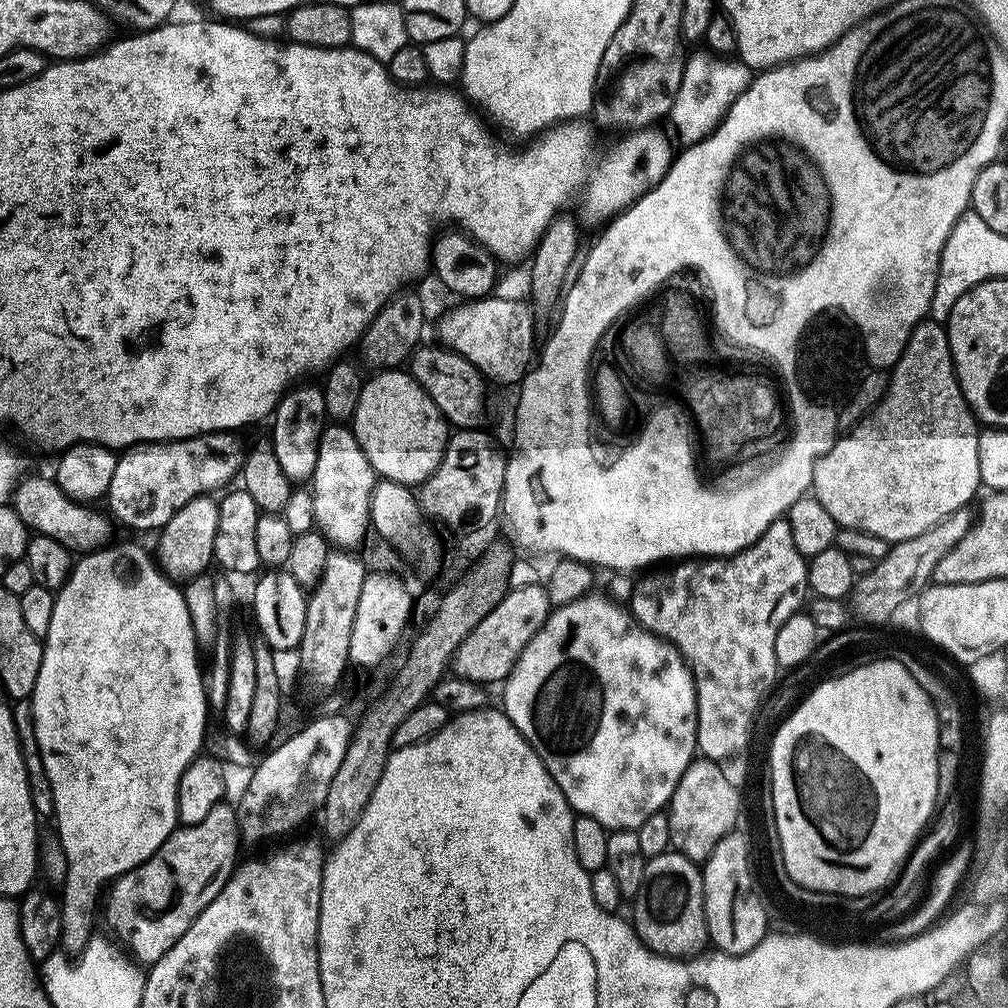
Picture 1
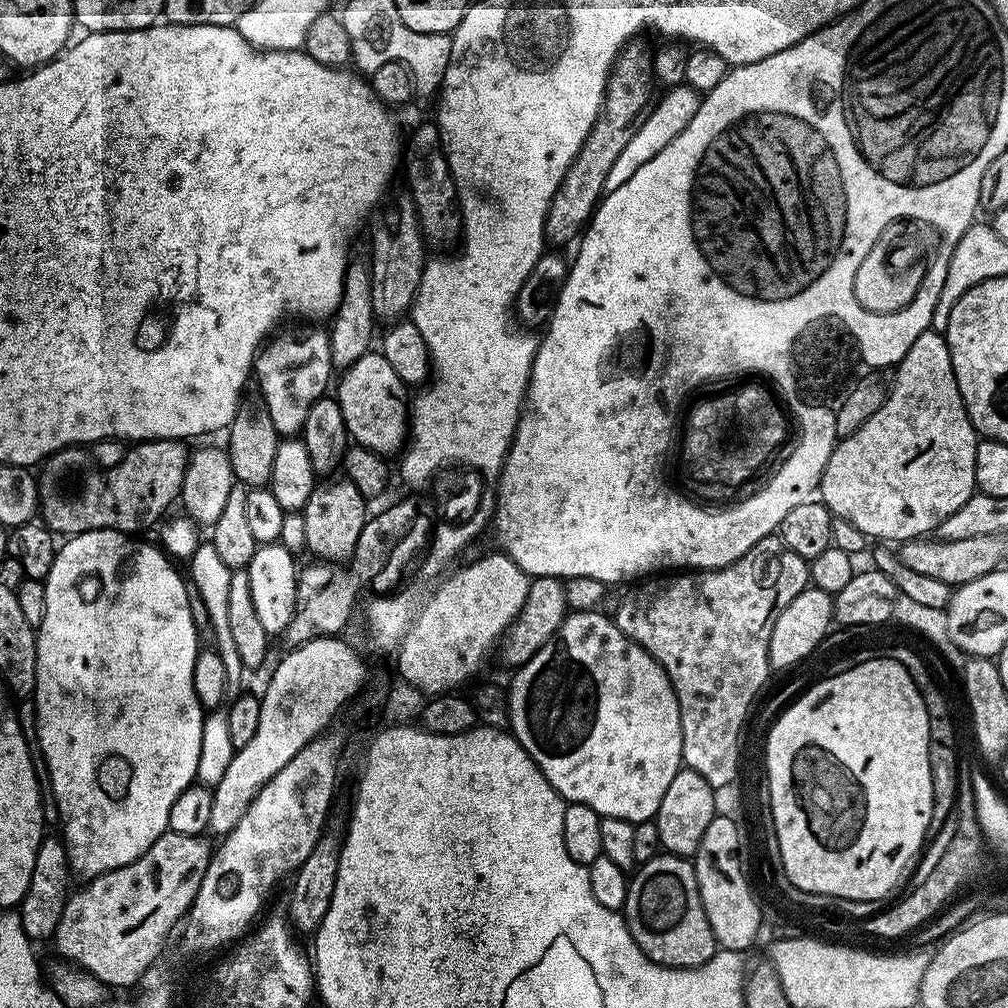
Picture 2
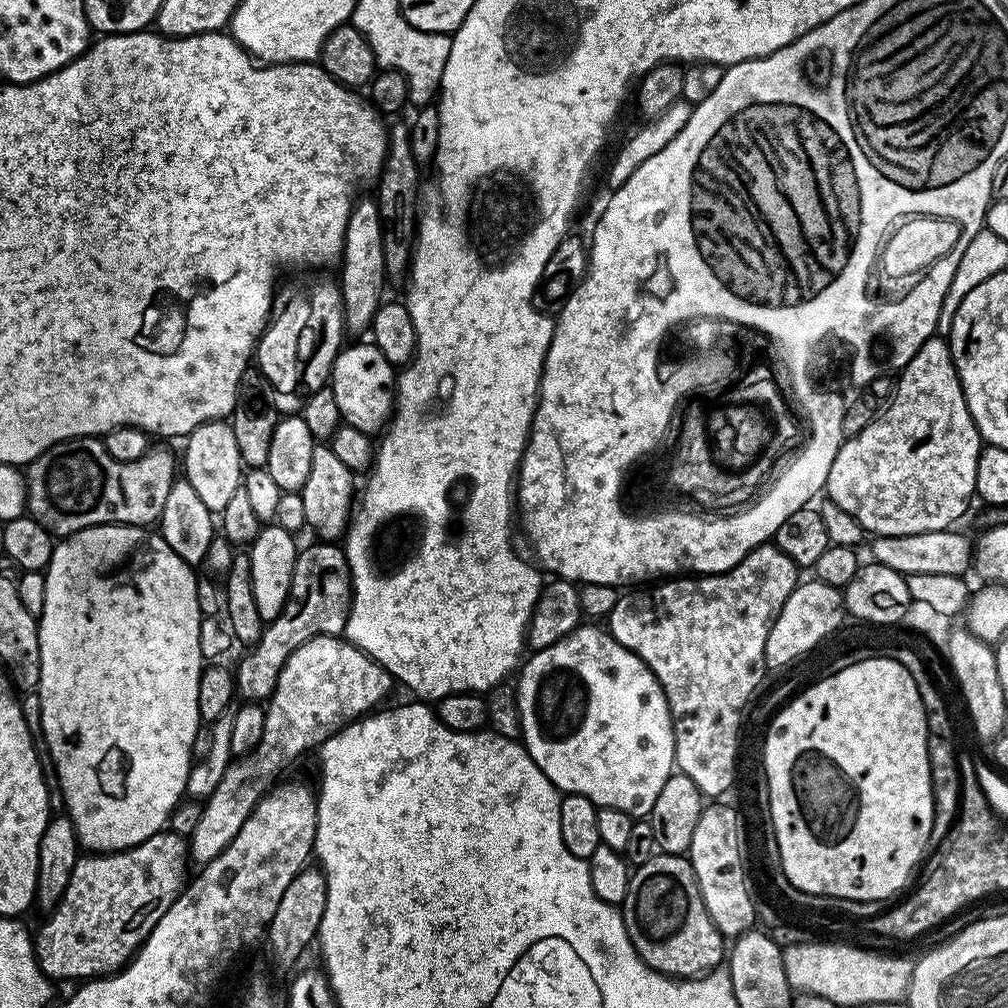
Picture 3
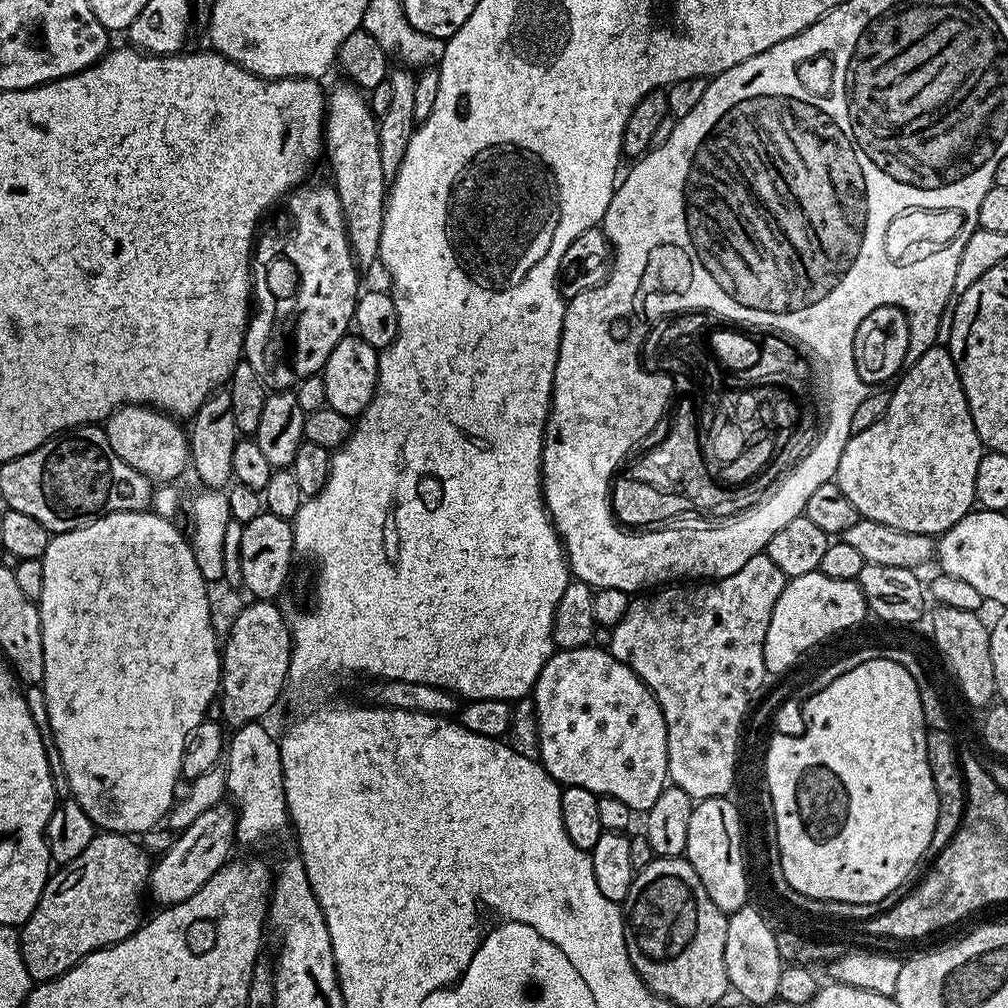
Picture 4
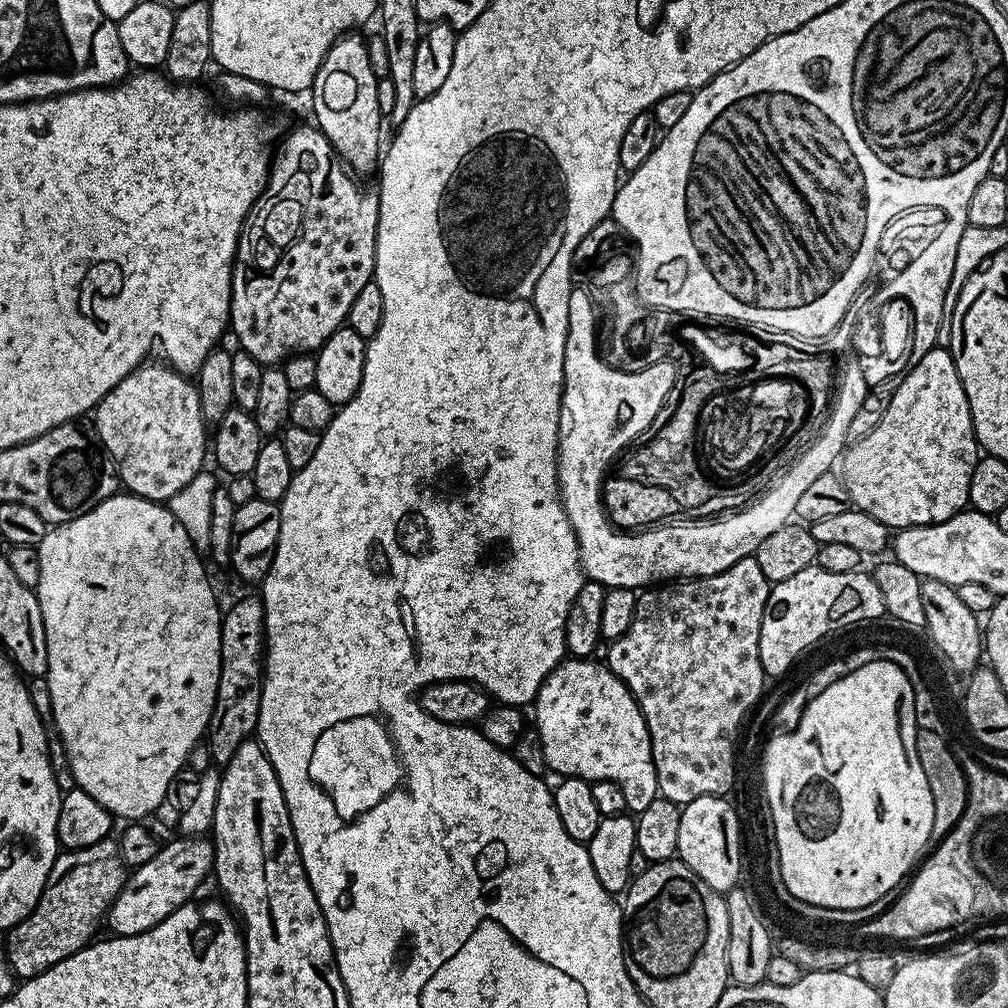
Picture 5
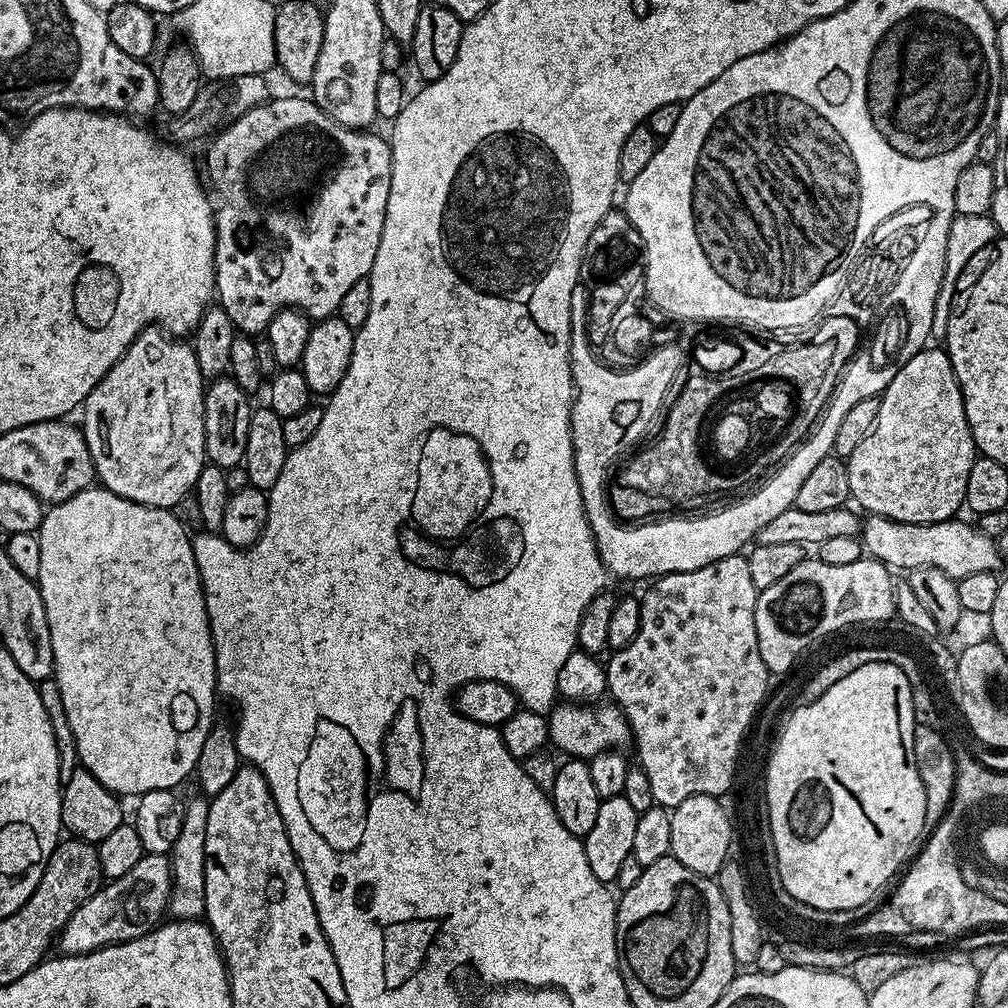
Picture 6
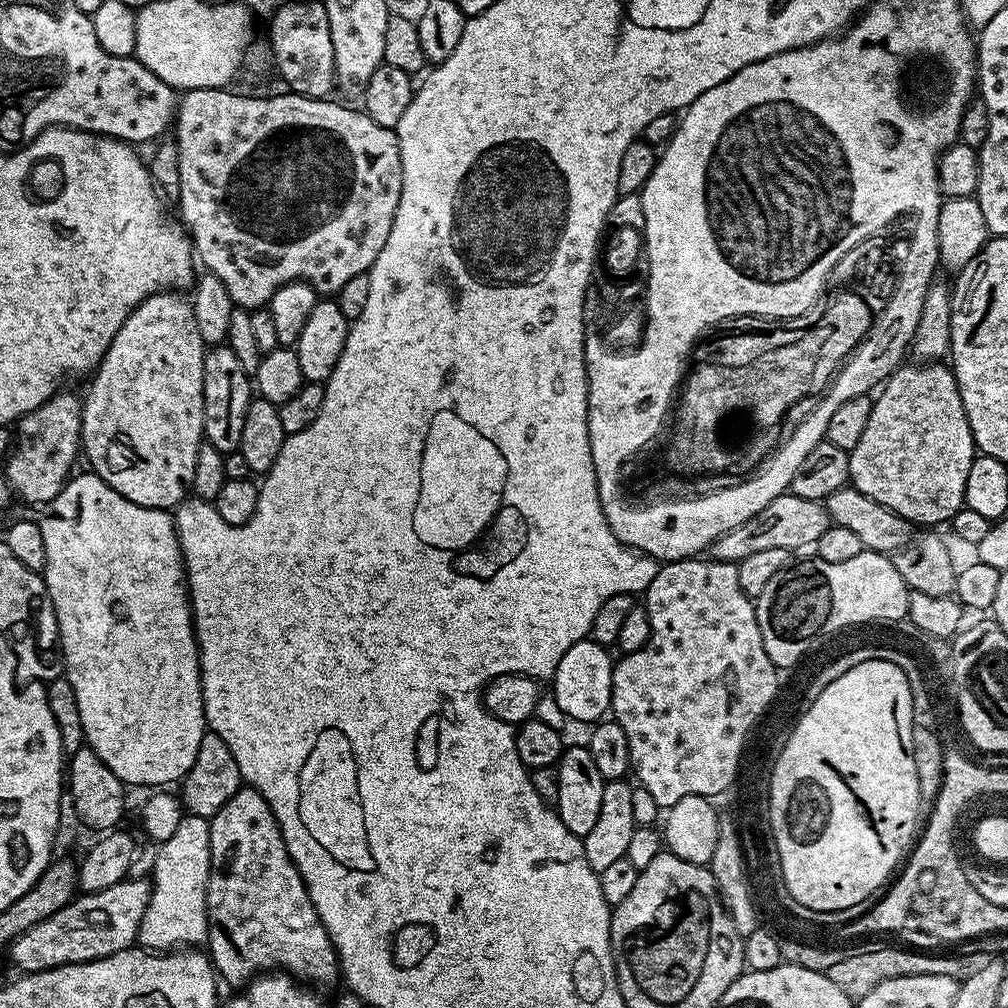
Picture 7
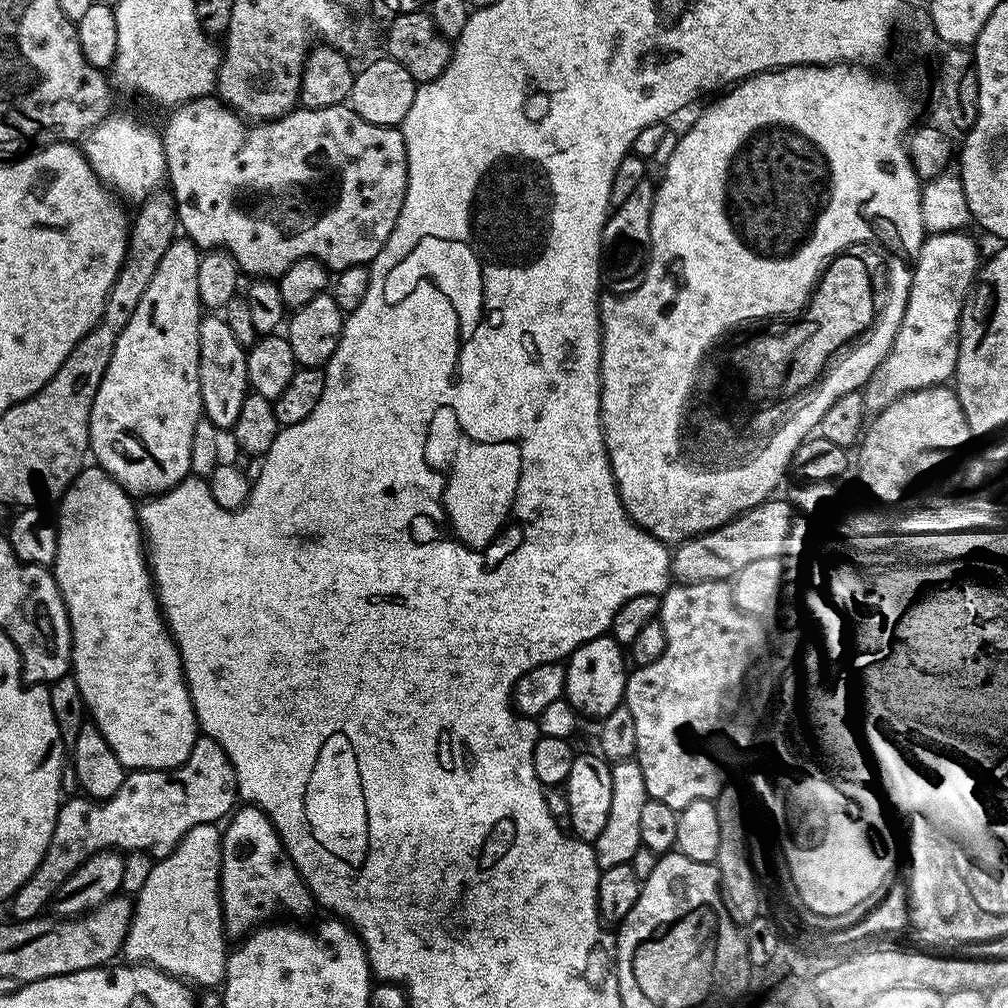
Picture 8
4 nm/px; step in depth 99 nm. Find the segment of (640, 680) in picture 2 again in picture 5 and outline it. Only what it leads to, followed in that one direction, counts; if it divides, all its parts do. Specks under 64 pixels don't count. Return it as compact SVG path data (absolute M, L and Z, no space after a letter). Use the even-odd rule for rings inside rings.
M596 658L563 659L553 672L545 678L545 681L537 692L534 708L536 708L536 724L534 724L534 730L542 738L542 750L546 754L548 768L551 769L551 771L556 771L558 774L557 777L567 778L570 776L579 776L581 780L587 780L589 782L610 780L618 786L622 786L622 790L626 794L628 812L632 814L639 814L642 810L646 810L646 806L650 806L650 802L654 802L658 799L658 774L654 766L654 754L650 746L650 730L646 726L646 718L642 714L642 710L638 706L634 694L630 694L628 687L608 669L607 663L600 661L599 664Z

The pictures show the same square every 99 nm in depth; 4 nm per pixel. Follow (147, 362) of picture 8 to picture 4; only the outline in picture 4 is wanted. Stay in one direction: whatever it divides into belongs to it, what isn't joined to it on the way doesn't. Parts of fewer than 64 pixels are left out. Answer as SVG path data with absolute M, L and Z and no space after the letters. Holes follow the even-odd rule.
M126 404L116 409L103 425L114 454L126 462L126 466L134 466L153 482L176 482L189 467L188 432L179 419L159 408L143 404Z

